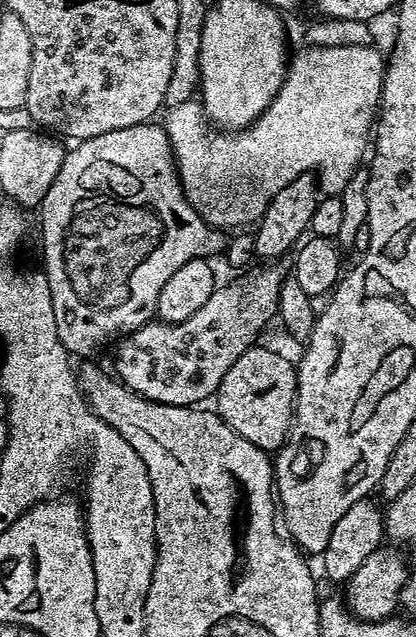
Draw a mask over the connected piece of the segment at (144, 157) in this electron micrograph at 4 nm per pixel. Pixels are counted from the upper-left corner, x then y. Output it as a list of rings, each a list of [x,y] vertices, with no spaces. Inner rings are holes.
[[[158,123],[109,130],[109,134],[78,141],[72,148],[66,153],[64,164],[41,205],[41,268],[47,273],[60,342],[72,357],[91,358],[106,340],[118,341],[121,334],[148,323],[156,315],[161,286],[165,286],[185,262],[210,257],[210,252],[219,244],[220,233],[206,224],[187,201],[167,132]],[[139,168],[169,168],[163,176],[163,188],[143,188]]]

